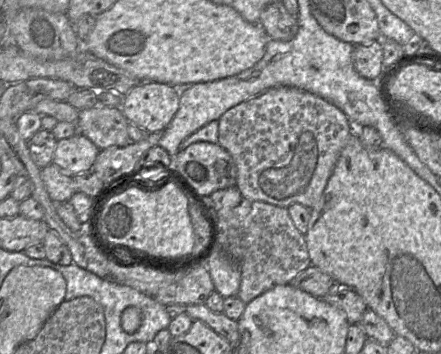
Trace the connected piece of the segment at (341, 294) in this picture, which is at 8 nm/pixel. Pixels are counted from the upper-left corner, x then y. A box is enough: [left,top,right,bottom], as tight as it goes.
[321,283,368,325]

